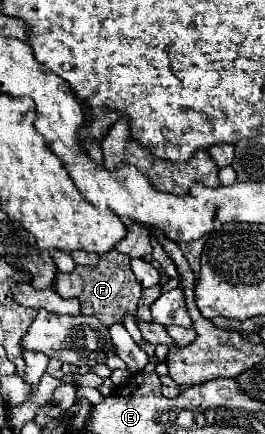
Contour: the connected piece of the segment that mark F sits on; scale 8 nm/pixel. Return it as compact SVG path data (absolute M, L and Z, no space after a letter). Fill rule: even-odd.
M111 249L105 255L101 255L101 261L97 267L75 267L71 273L57 273L53 289L61 297L77 297L81 301L81 313L97 317L105 327L113 323L123 323L123 315L129 311L135 315L137 303L141 297L141 285L137 283L129 257Z

